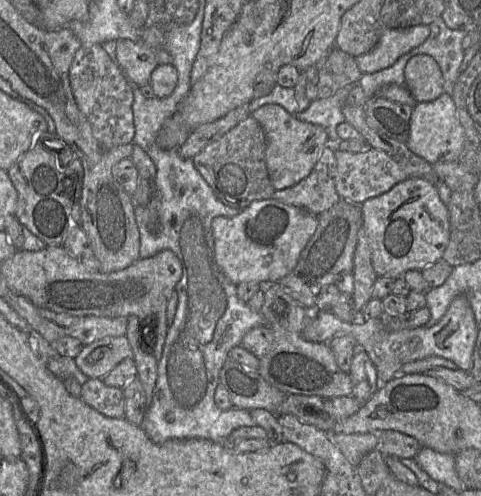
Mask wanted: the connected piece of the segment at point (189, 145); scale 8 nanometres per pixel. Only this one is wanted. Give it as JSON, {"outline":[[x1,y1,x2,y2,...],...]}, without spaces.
{"outline":[[249,103,243,104,214,122,203,124,191,131,190,135,179,148,184,158,193,159,207,145,215,142,241,121,251,116]]}

